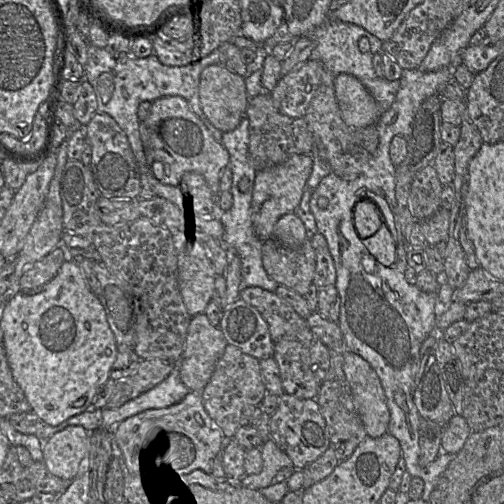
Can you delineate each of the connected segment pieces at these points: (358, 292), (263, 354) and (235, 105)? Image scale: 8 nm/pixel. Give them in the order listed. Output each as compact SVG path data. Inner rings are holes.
M443 68L431 72L403 69L395 100L376 123L379 145L366 170L355 180L347 181L334 174L325 161L313 158L311 174L306 183L306 188L313 189L310 210L315 218L318 233L325 237L336 269L334 286L340 297L338 324L345 340L345 348L366 360L378 375L390 411L388 432L400 442L406 471L412 477L420 477L424 481L421 496L424 501L429 501L439 478L444 476L448 465L456 455L442 452L426 467L421 467L418 463L420 415L413 401L413 394L421 359L421 345L427 336L436 332L435 323L439 311L438 292L421 291L405 279L404 272L409 266L406 261L405 245L398 236L393 215L396 209L397 167L391 161L389 148L394 136L402 136L405 139L410 137L419 105L425 98L435 93L444 94L446 83L453 76L452 69ZM362 191L368 191L370 197L359 197L357 193ZM320 197L328 200L326 208L318 207ZM362 199L370 199L376 205L382 222L393 236L395 262L391 266L382 265L369 253L355 229L353 210Z
M240 297L223 311L220 330L227 344L257 360L271 358L274 342L260 312Z
M221 65L206 69L199 83L201 108L211 124L225 133L235 129L249 102L244 77Z

